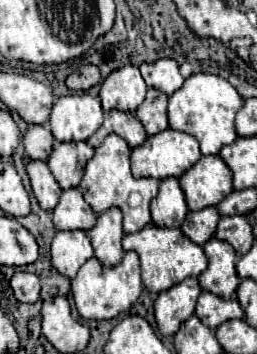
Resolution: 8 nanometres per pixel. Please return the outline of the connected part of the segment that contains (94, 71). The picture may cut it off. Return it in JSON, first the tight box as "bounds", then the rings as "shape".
{"bounds":[67,65,101,91],"shape":[[[83,65],[67,77],[67,87],[73,91],[87,91],[101,81],[99,69],[95,65]]]}

